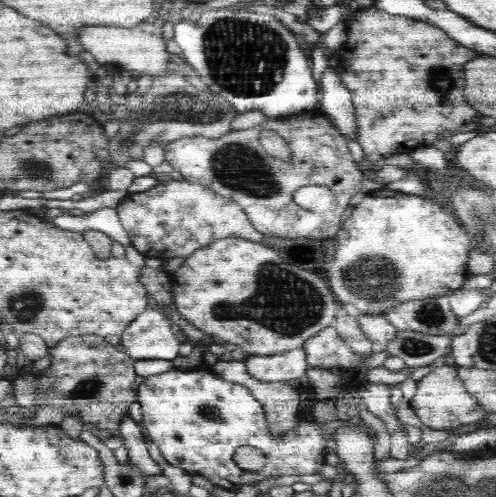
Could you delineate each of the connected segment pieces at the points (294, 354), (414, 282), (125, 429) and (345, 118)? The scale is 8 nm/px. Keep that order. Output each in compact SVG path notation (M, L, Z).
M304 348L273 355L251 355L244 359L248 374L262 382L288 381L302 383L308 374Z
M382 188L365 193L364 200L347 213L334 242L335 252L324 258L329 288L339 303L352 304L366 316L385 316L390 308L407 300L451 295L471 276L467 262L474 245L473 237L447 210L423 196Z
M129 414L124 416L123 423L120 424L120 437L126 451L128 451L128 462L135 468L139 468L146 478L149 476L162 476L164 470L158 462L152 460L148 443L146 443L140 428L140 424L131 419Z
M330 66L322 73L321 106L319 112L339 130L342 136L356 141L358 136L358 121L354 115L354 105L351 92L341 81L339 71Z

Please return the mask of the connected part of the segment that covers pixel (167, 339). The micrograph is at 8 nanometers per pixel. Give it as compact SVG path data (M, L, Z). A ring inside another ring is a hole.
M148 308L124 330L121 338L123 351L134 360L173 360L182 343L172 329L172 322L161 308Z

